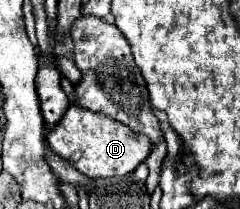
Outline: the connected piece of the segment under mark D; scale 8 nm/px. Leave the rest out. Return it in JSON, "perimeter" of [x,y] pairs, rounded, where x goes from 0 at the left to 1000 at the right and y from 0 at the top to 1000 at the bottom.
{"perimeter":[[[292,502],[250,589],[208,627],[200,684],[225,732],[242,732],[258,761],[283,761],[333,828],[375,856],[533,837],[633,732],[633,675],[617,675],[608,646],[558,636],[517,589],[450,569],[417,541],[383,541],[367,522],[333,522],[317,502]]]}

